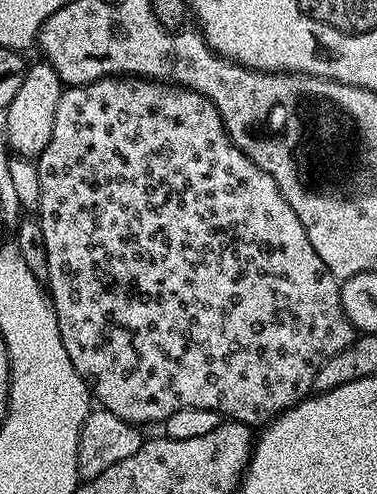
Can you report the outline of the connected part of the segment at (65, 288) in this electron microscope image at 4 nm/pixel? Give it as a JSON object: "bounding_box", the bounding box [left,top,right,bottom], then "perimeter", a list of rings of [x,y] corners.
{"bounding_box":[35,77,357,429],"perimeter":[[[113,77],[99,79],[81,87],[65,86],[60,92],[58,113],[54,113],[54,133],[50,133],[50,145],[46,145],[46,149],[42,149],[42,153],[35,160],[35,165],[38,169],[38,201],[40,202],[38,218],[42,237],[46,237],[46,265],[48,266],[46,290],[58,317],[58,333],[62,337],[62,345],[66,345],[66,353],[70,357],[74,369],[78,369],[93,400],[103,410],[114,413],[114,417],[122,417],[122,421],[137,425],[145,425],[144,423],[160,425],[163,424],[166,417],[170,417],[170,413],[178,413],[178,409],[214,409],[225,420],[247,423],[249,427],[256,429],[261,425],[271,423],[277,415],[288,411],[295,403],[300,403],[313,394],[312,382],[318,369],[322,365],[326,365],[326,361],[330,361],[330,357],[334,357],[334,353],[342,353],[342,349],[346,349],[346,345],[350,345],[352,340],[357,338],[356,328],[346,317],[346,309],[342,309],[341,280],[336,279],[334,273],[330,273],[330,269],[326,269],[322,257],[318,257],[318,253],[314,253],[314,245],[310,245],[310,237],[306,237],[306,229],[302,229],[302,221],[298,221],[298,213],[294,213],[294,209],[290,209],[290,205],[286,205],[286,197],[282,197],[274,177],[270,177],[268,173],[258,169],[258,165],[254,165],[254,161],[250,161],[250,157],[246,157],[246,153],[242,153],[234,146],[232,138],[226,133],[218,109],[206,96],[198,94],[197,91],[189,91],[186,87],[139,77]]]}

